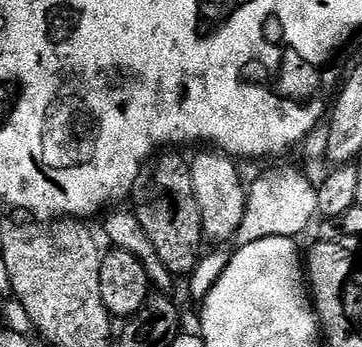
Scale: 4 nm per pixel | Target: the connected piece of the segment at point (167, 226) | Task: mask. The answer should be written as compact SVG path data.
M165 150L154 155L141 169L141 177L135 185L135 211L143 230L147 230L147 238L151 238L151 246L155 246L155 254L174 274L192 273L193 267L203 255L201 240L205 236L201 207L195 199L193 175L189 169L190 161L180 156L180 151Z

